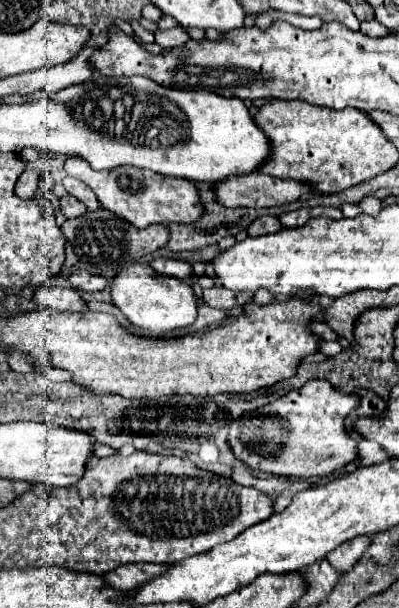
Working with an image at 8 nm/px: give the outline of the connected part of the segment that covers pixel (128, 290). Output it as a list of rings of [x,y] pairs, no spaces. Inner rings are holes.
[[[133,263],[113,277],[111,301],[133,325],[145,329],[153,337],[185,329],[197,319],[197,297],[193,289],[177,277],[155,273],[147,263]]]

